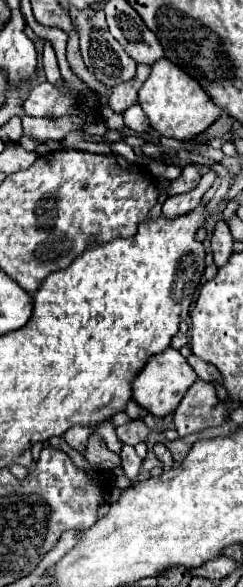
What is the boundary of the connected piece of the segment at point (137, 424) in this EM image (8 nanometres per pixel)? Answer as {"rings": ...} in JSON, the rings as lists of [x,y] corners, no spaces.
{"rings":[[[132,419],[120,427],[116,427],[116,435],[122,443],[128,443],[128,445],[138,445],[146,439],[146,435],[150,433],[150,429],[144,425],[142,419]]]}

